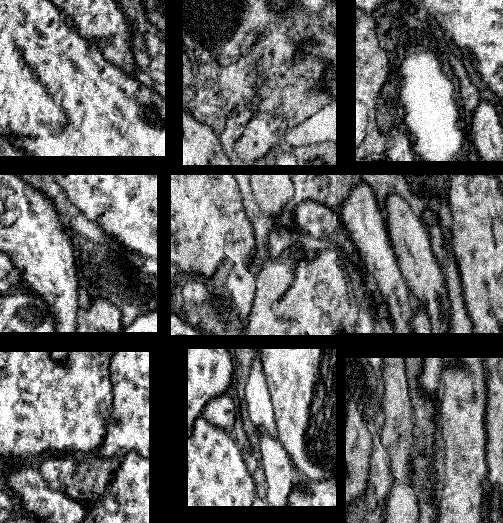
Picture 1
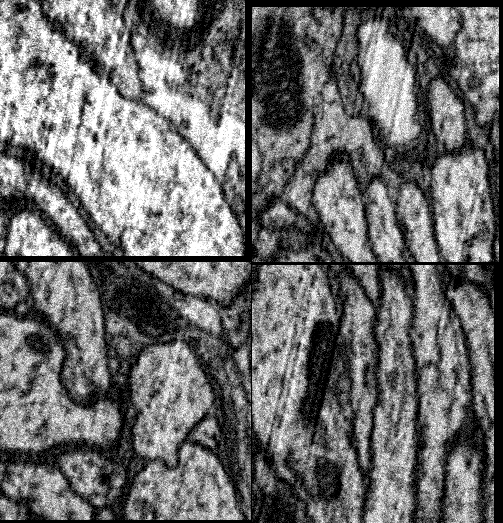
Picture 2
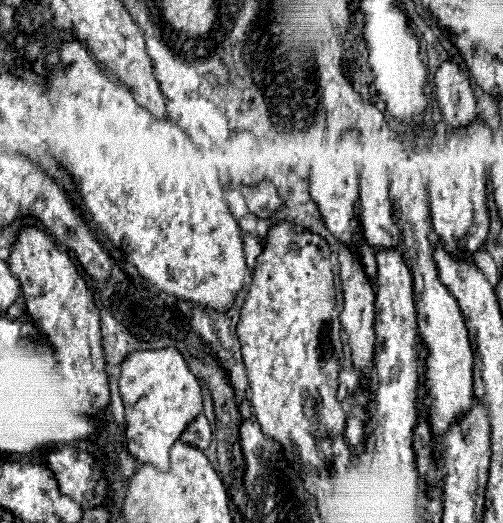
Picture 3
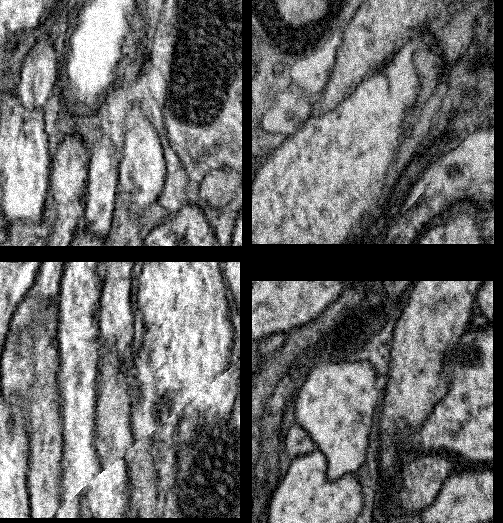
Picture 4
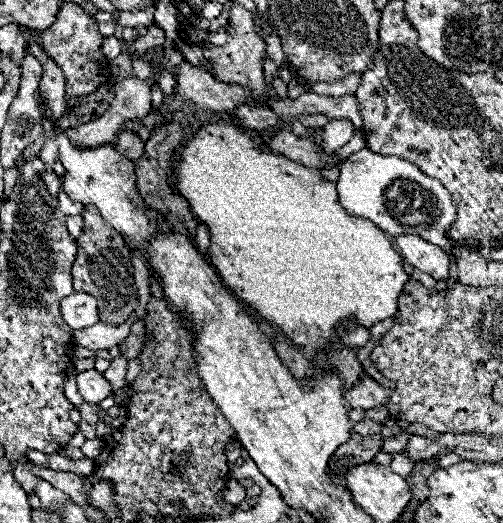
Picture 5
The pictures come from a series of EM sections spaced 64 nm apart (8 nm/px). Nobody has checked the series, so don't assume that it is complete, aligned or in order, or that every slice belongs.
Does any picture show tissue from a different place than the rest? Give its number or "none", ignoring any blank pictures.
5

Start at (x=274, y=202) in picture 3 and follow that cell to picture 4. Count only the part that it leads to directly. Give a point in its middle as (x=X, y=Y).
(x=219, y=186)

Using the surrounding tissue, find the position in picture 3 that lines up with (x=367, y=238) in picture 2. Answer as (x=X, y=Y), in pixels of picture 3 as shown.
(x=364, y=230)

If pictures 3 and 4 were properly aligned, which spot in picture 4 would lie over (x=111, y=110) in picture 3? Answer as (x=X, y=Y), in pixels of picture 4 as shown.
(x=378, y=99)

